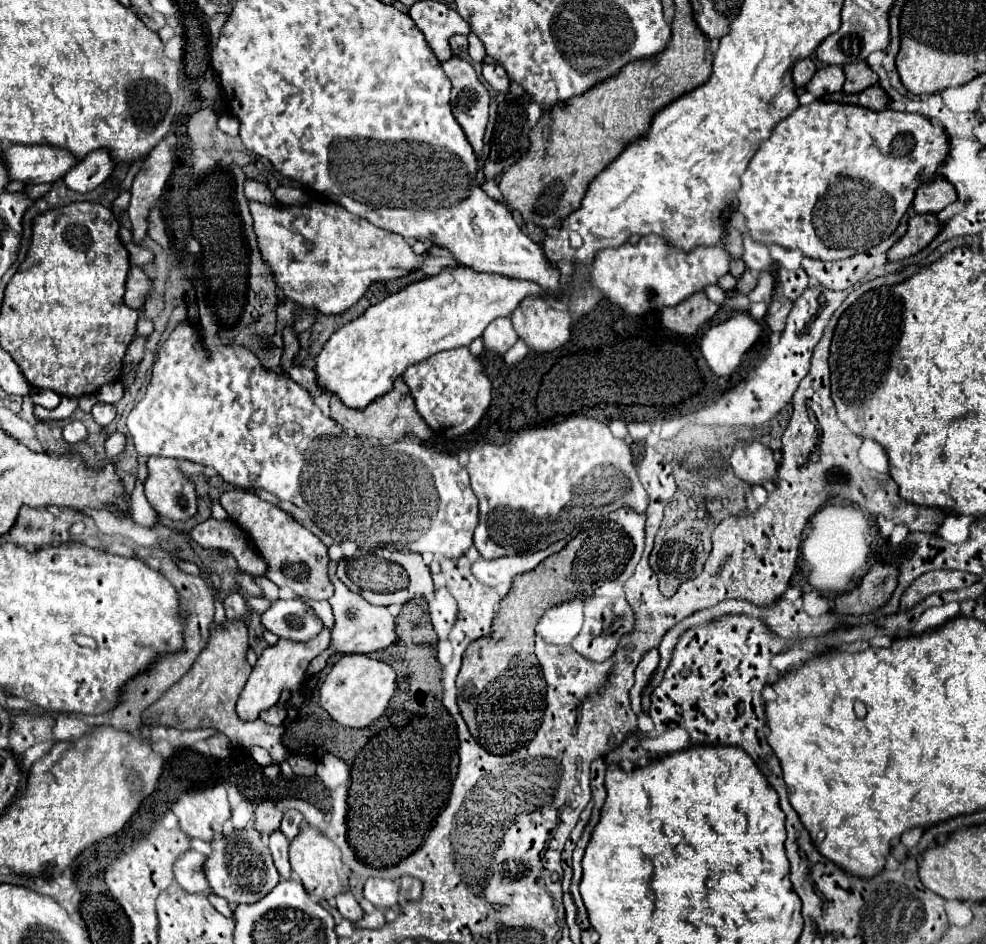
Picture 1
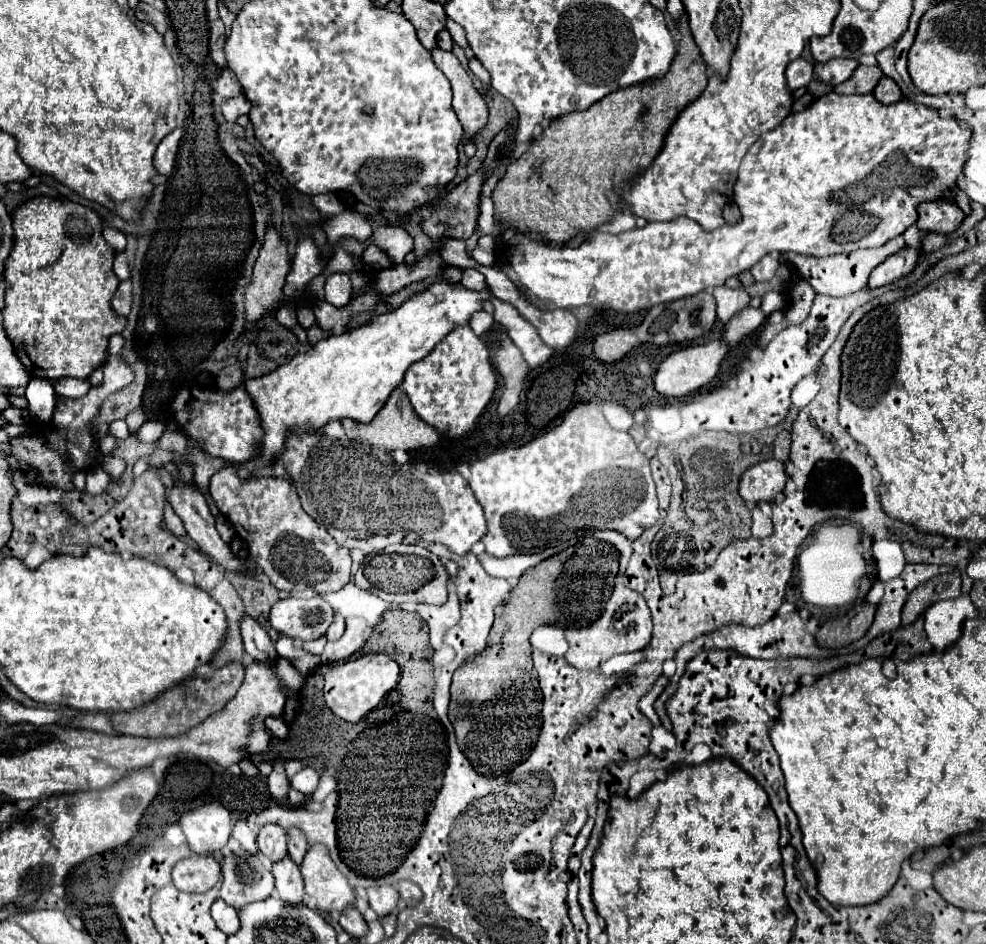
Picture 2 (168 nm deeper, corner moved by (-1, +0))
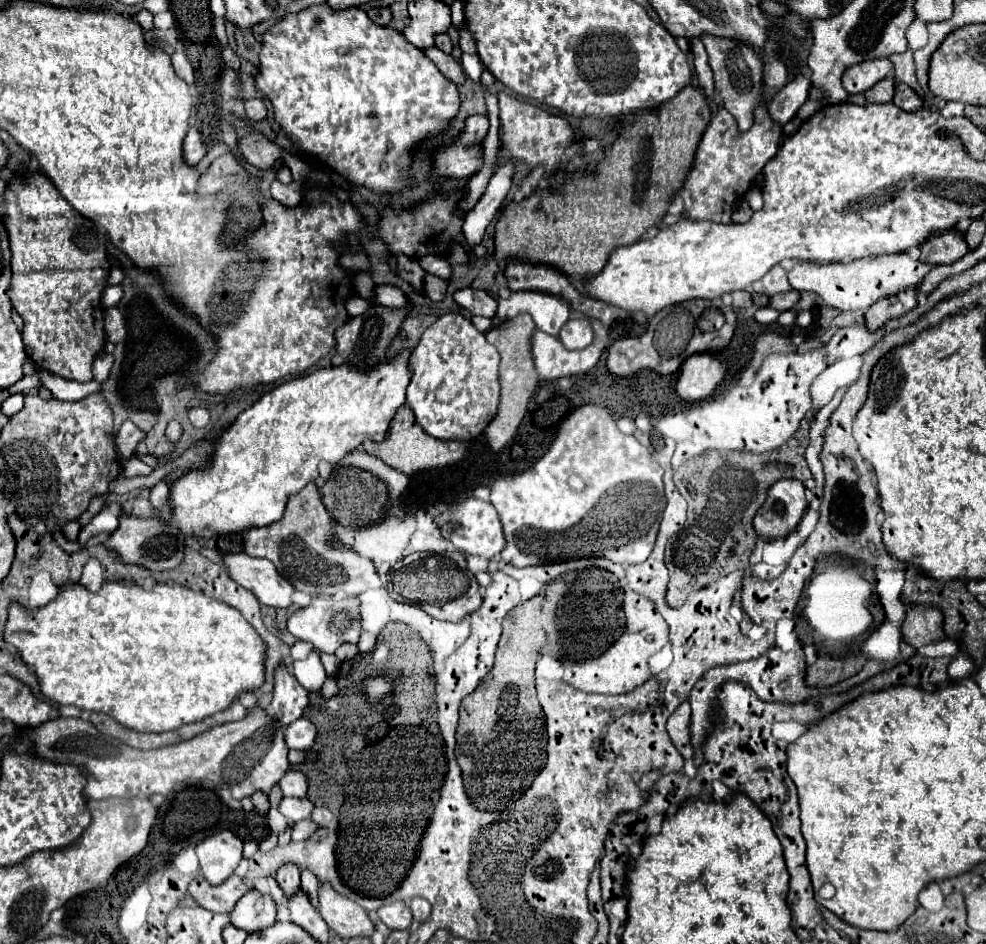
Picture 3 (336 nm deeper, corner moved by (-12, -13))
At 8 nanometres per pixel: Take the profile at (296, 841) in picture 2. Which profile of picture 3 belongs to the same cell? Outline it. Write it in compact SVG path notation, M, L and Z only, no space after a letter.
M302 870L302 890L308 894L310 902L316 906L318 904L318 878L310 874L310 870Z

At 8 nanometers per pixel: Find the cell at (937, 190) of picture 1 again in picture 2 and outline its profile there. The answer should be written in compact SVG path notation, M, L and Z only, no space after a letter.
M945 199L921 203L917 207L917 213L917 227L927 233L953 233L965 219L963 211L957 205L947 203Z

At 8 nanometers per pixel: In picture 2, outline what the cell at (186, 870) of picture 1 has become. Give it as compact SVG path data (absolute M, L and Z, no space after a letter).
M191 855L173 867L173 883L179 891L205 893L221 881L221 867L215 857Z

